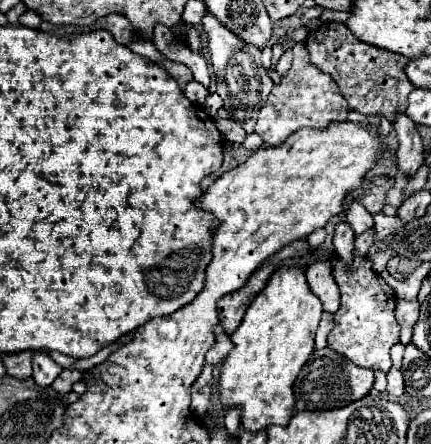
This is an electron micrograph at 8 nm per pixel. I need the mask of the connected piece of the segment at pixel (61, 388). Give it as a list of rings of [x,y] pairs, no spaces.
[[[67,368],[67,370],[63,370],[59,376],[57,376],[57,380],[53,382],[53,388],[57,390],[57,392],[71,392],[71,386],[75,384],[75,382],[79,382],[83,378],[83,370],[75,370],[75,368]]]

